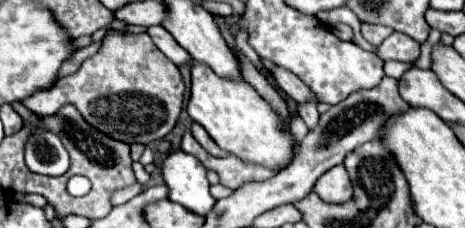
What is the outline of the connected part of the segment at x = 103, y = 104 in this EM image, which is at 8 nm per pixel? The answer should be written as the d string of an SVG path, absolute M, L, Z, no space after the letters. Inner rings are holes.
M151 26L141 34L107 30L97 54L87 58L75 74L61 78L45 92L27 96L21 104L37 116L49 116L63 104L75 104L83 118L103 134L127 144L151 144L167 136L179 118L185 84L177 66L183 64L193 64L193 58L189 58L189 52L185 52L163 26Z

